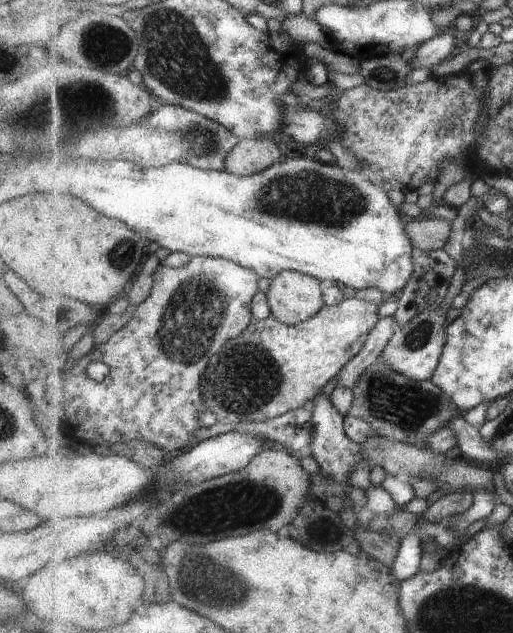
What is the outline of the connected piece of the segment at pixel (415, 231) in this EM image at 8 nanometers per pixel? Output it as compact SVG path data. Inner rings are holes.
M422 217L419 221L406 222L406 231L417 252L439 250L450 241L452 223L446 219Z

